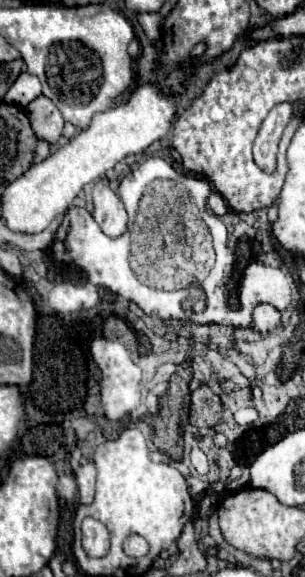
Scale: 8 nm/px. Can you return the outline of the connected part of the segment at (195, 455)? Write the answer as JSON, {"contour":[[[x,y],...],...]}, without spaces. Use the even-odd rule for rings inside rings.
{"contour":[[[194,449],[190,453],[190,461],[192,461],[194,467],[200,467],[200,471],[198,471],[200,475],[206,475],[208,473],[208,459],[206,459],[206,455],[200,449]]]}

